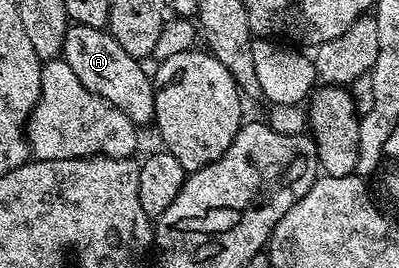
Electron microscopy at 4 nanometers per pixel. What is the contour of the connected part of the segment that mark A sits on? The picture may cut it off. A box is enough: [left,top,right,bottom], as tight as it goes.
[61,23,155,125]

